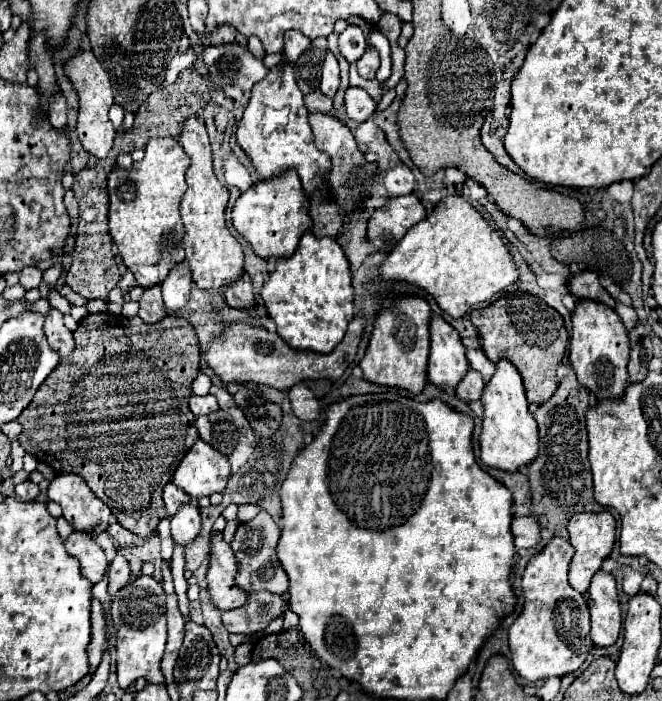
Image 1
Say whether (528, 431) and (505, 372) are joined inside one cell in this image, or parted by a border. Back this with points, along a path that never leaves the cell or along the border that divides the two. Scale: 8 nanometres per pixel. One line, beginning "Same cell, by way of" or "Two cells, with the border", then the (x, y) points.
Same cell, by way of (507, 414)

